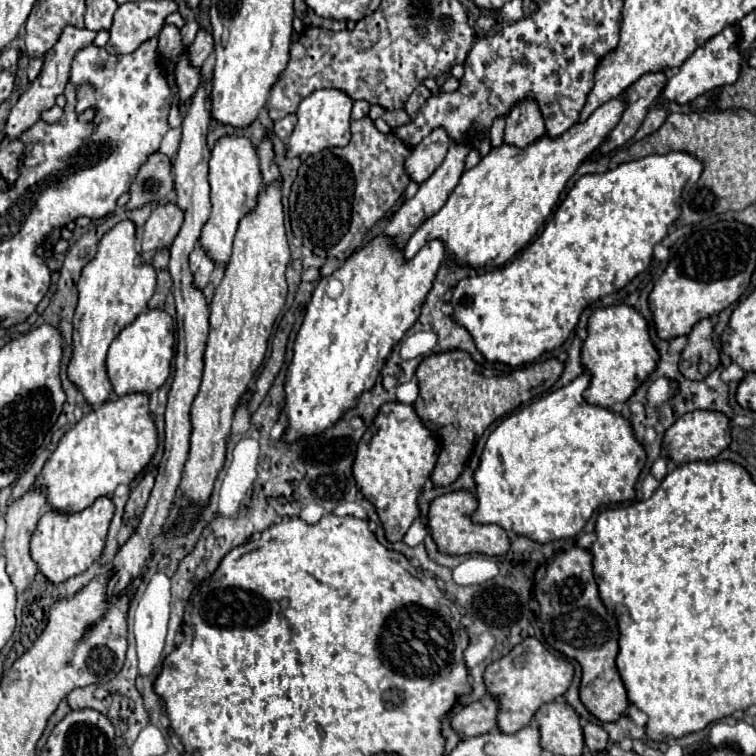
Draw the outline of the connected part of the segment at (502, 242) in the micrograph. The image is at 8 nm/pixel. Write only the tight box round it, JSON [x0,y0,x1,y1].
[404,99,624,269]

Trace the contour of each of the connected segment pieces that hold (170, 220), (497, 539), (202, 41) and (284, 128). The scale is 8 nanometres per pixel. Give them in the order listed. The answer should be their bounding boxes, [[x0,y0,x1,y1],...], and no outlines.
[[142,203,184,253],[430,491,510,555],[188,31,214,69],[272,115,296,141]]

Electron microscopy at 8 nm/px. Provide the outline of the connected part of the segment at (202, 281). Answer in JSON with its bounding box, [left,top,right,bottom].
[190,245,214,289]

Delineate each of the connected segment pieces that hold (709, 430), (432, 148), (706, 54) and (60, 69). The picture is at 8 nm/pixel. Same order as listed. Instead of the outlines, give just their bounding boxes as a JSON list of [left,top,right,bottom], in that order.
[[664,411,732,465],[404,129,450,183],[660,27,744,105],[4,27,96,139]]

